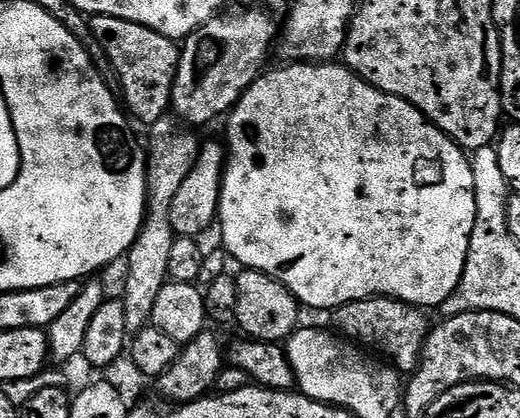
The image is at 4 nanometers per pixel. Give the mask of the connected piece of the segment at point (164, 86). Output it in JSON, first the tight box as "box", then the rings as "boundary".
{"box":[88,16,181,127],"boundary":[[[90,16],[88,22],[96,47],[105,52],[105,57],[109,60],[118,83],[121,84],[120,96],[128,116],[134,122],[142,121],[142,126],[145,127],[166,116],[171,109],[173,84],[181,58],[178,42],[159,35],[159,31],[151,31],[127,19]]]}

